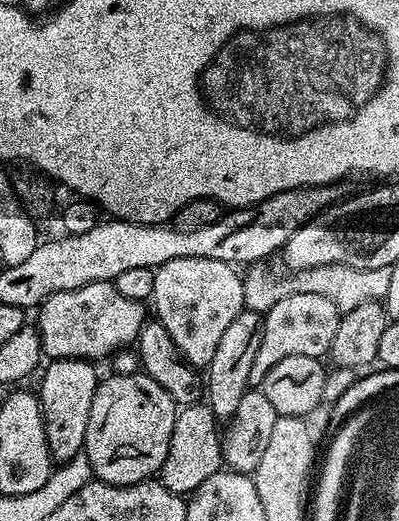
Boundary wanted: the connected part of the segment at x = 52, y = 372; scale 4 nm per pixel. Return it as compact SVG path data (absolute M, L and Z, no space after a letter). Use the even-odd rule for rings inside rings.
M52 360L46 366L47 369L42 369L43 381L37 389L45 438L52 461L66 462L82 453L85 429L89 426L89 409L93 407L93 394L97 394L101 376L95 373L96 365L90 360Z

